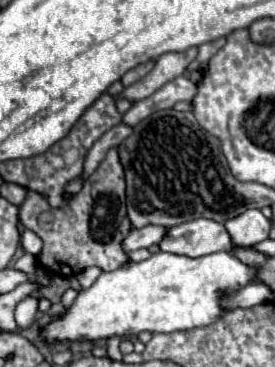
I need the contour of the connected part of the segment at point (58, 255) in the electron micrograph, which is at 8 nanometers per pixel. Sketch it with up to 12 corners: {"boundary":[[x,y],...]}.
{"boundary":[[110,148],[66,208],[34,190],[20,222],[38,264],[64,276],[116,270],[132,230]]}

